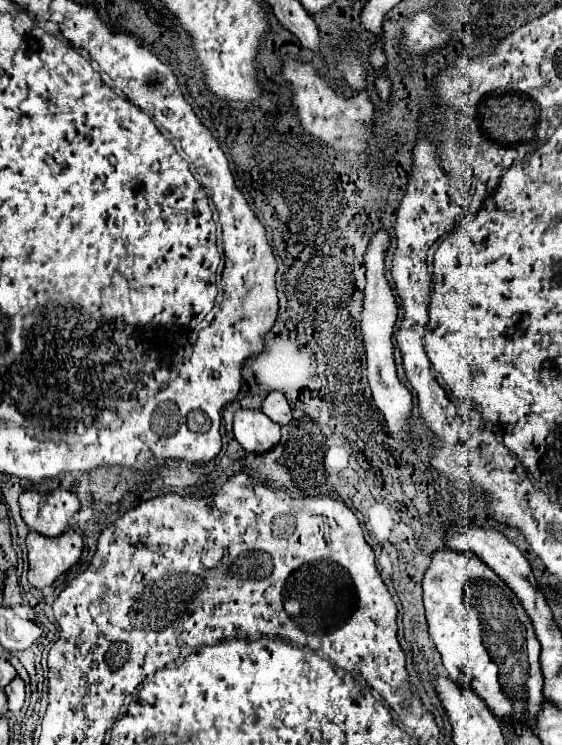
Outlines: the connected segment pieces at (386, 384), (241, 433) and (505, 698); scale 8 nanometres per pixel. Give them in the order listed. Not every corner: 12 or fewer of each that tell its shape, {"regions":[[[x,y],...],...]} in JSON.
{"regions":[[[387,229],[365,251],[361,333],[367,379],[391,435],[409,437],[413,395],[397,379],[397,321],[385,279]],[[237,409],[233,433],[247,453],[267,453],[279,425],[263,411]],[[473,551],[423,577],[457,685],[509,729],[537,727],[539,641]]]}

